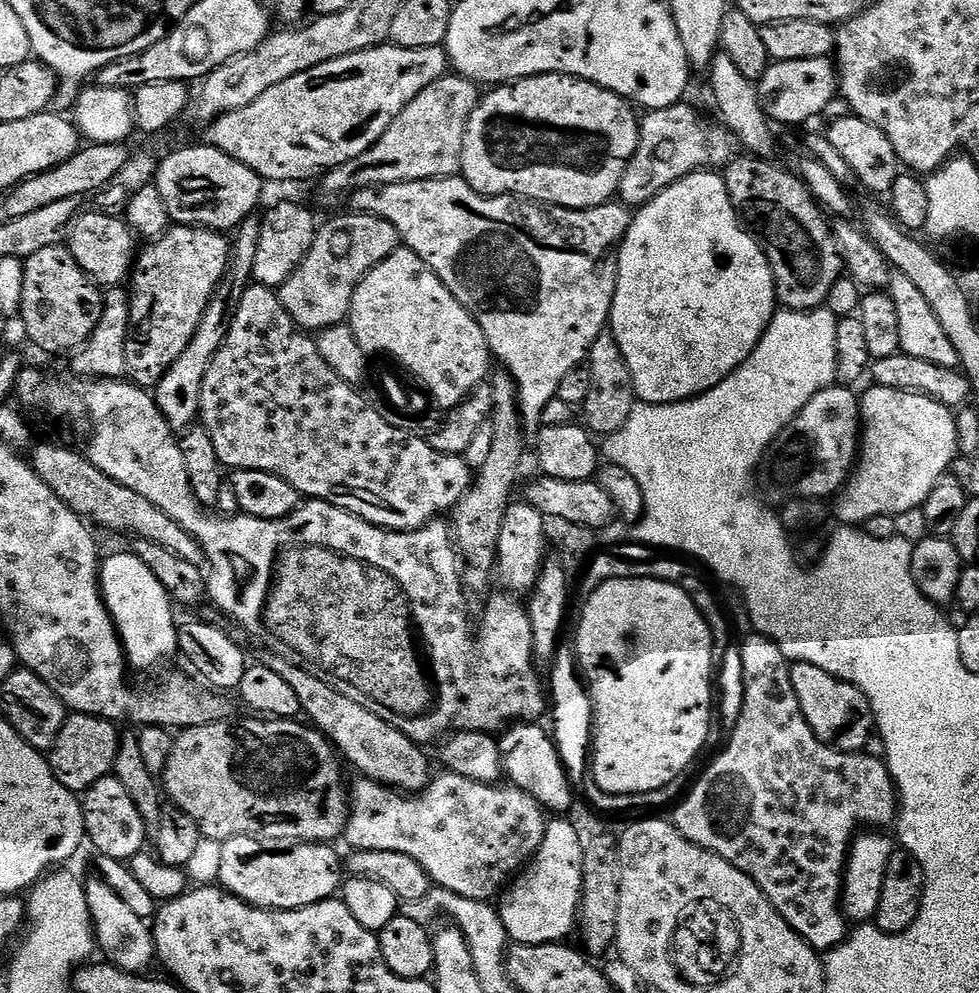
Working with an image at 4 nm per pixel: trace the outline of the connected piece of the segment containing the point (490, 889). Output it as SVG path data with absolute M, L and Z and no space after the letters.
M447 770L441 773L429 779L423 792L415 794L405 794L377 780L356 778L348 792L348 824L343 839L348 840L349 849L358 852L394 850L406 854L426 870L435 887L453 891L463 898L491 901L491 896L495 897L531 861L544 837L546 812L522 789L474 782Z

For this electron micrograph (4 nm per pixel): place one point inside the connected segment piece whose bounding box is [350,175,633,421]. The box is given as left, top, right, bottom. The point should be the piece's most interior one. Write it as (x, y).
(539, 279)

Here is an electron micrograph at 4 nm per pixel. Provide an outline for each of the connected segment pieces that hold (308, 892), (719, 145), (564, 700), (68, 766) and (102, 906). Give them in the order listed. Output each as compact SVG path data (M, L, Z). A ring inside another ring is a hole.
M235 836L229 840L221 843L220 849L222 850L222 868L220 870L220 879L218 881L219 887L223 888L225 892L230 893L231 896L237 896L240 900L246 901L248 904L252 904L255 908L305 908L311 904L317 904L323 900L331 900L337 895L338 889L342 884L342 875L340 876L340 868L342 872L342 856L332 849L333 845L328 842L321 842L318 844L305 844L303 842L284 842L279 846L272 846L276 848L263 848L262 845L256 844L260 842L250 842L247 836Z
M681 102L669 108L653 108L647 113L648 117L640 120L638 148L630 158L626 170L622 174L618 196L625 205L643 206L653 200L659 192L666 190L674 182L686 178L692 172L701 170L720 170L737 155L736 137L723 126L711 128L688 102Z
M559 645L554 652L556 660L550 676L550 716L552 712L552 738L558 748L562 763L571 783L578 784L588 770L590 754L592 704L587 689L579 680L575 663L575 653L571 645Z
M69 715L50 749L52 775L57 782L80 794L94 782L109 775L116 763L118 744L118 740L114 738L116 728L117 725L113 721L101 720L99 716Z
M99 878L90 879L85 883L86 906L92 919L92 930L96 938L96 948L104 951L103 959L115 968L127 972L144 974L156 960L156 947L152 941L152 930L149 921L138 918L134 910L126 907L126 902L106 886L106 882Z

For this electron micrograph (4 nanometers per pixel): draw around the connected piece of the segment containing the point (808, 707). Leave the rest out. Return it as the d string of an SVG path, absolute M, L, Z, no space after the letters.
M813 664L791 665L794 694L802 706L802 714L823 744L831 744L840 752L858 752L867 749L868 739L874 736L874 717L872 706L863 692L844 680L831 676Z

